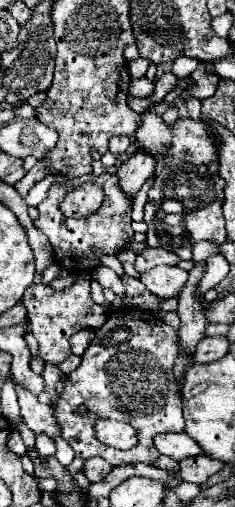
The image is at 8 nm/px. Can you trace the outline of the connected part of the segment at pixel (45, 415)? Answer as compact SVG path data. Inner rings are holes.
M16 389L18 403L22 411L22 421L28 425L28 429L34 431L34 435L48 435L56 439L60 435L60 425L56 425L54 409L50 405L38 403L36 395L28 393L26 389Z

